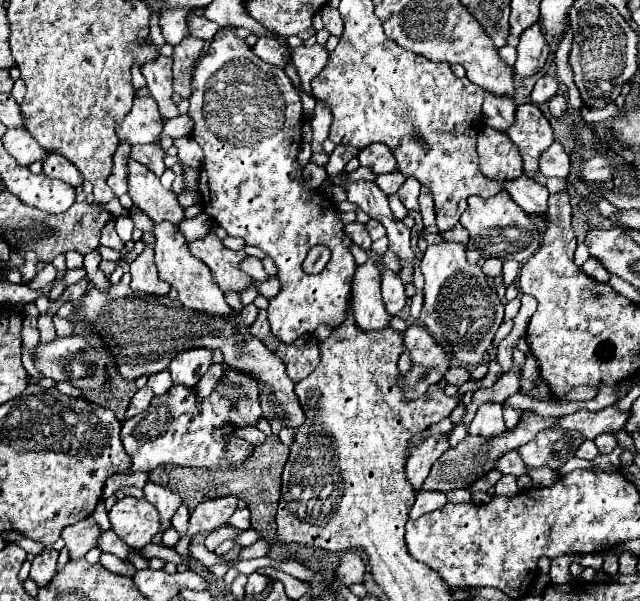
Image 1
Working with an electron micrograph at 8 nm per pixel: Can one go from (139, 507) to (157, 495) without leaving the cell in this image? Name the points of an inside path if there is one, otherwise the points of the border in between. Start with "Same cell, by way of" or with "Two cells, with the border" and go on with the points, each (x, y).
Two cells, with the border (144, 497), (147, 502), (153, 504), (159, 511), (160, 521), (165, 530)

